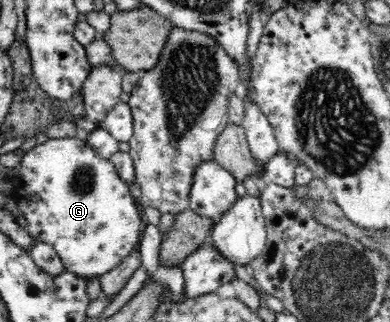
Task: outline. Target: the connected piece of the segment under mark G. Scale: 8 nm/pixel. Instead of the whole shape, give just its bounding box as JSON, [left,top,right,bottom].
[16,137,145,278]

